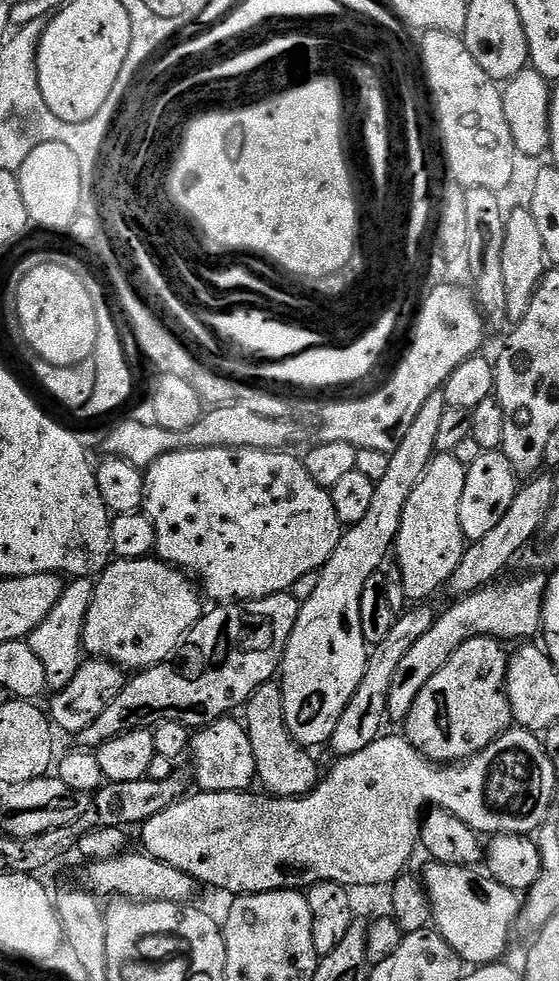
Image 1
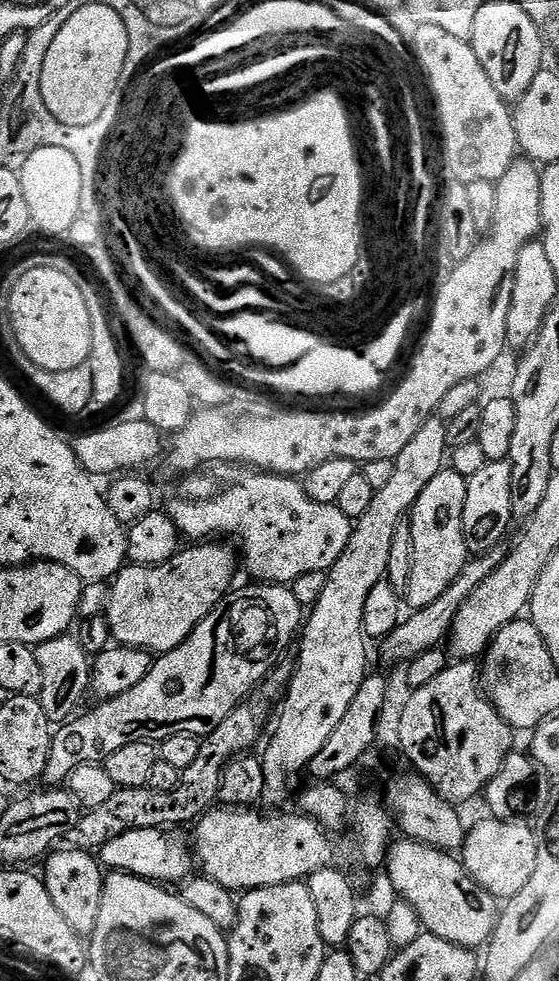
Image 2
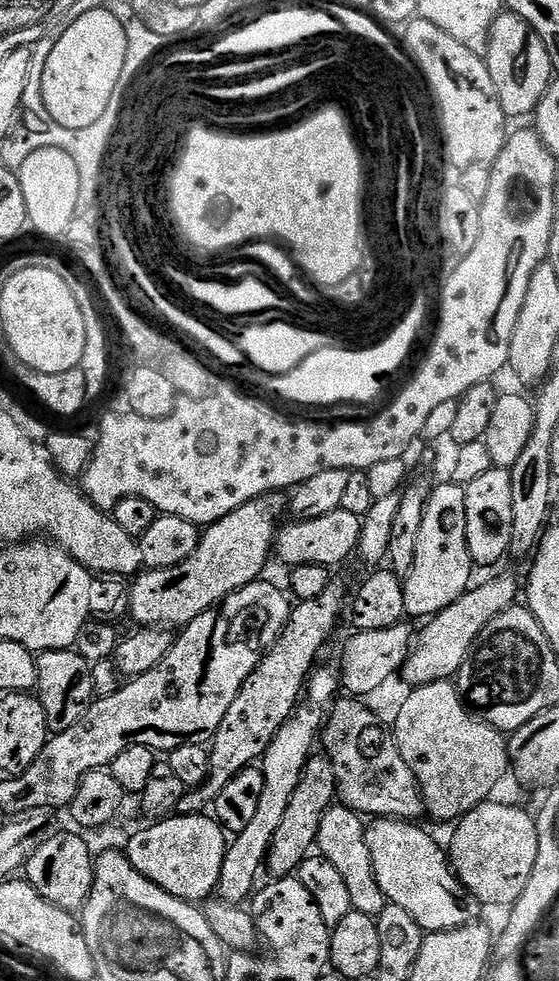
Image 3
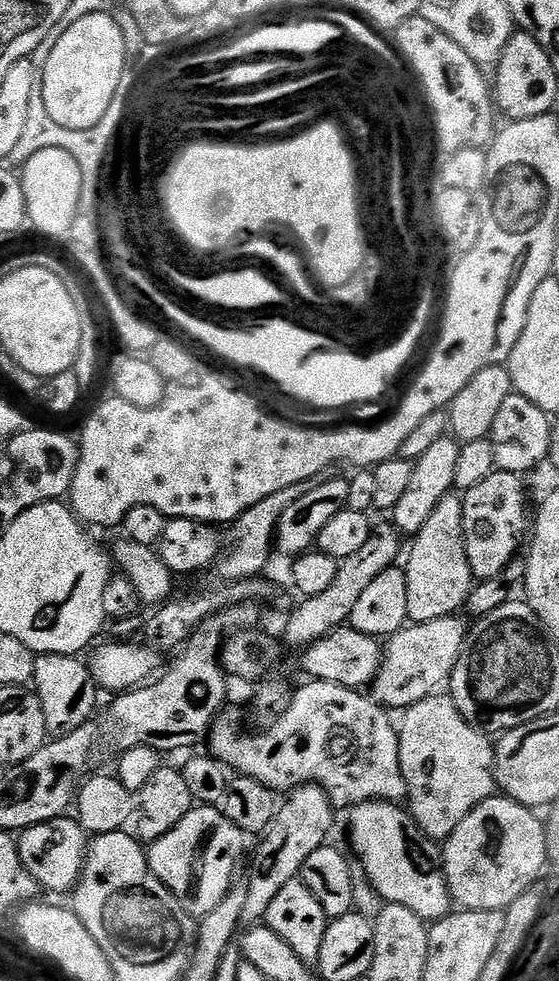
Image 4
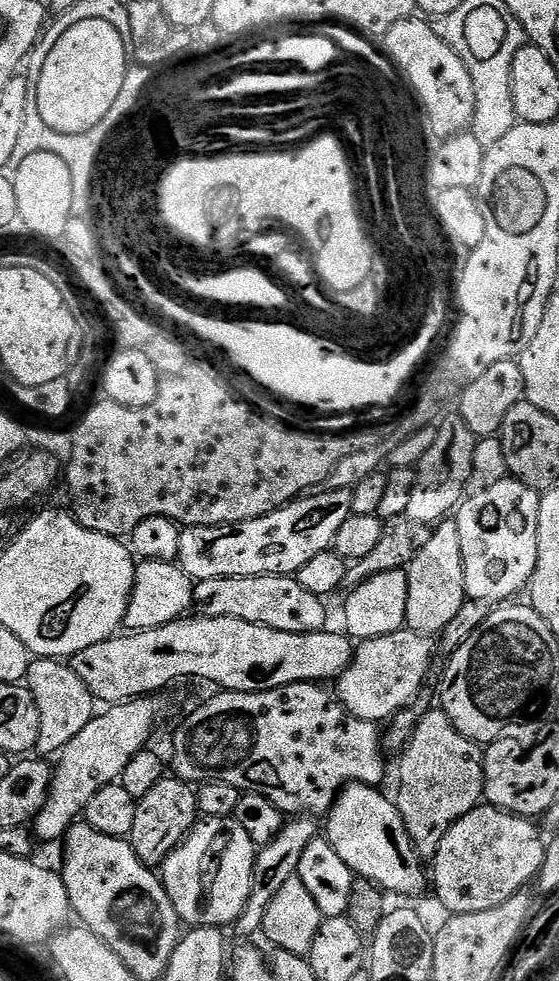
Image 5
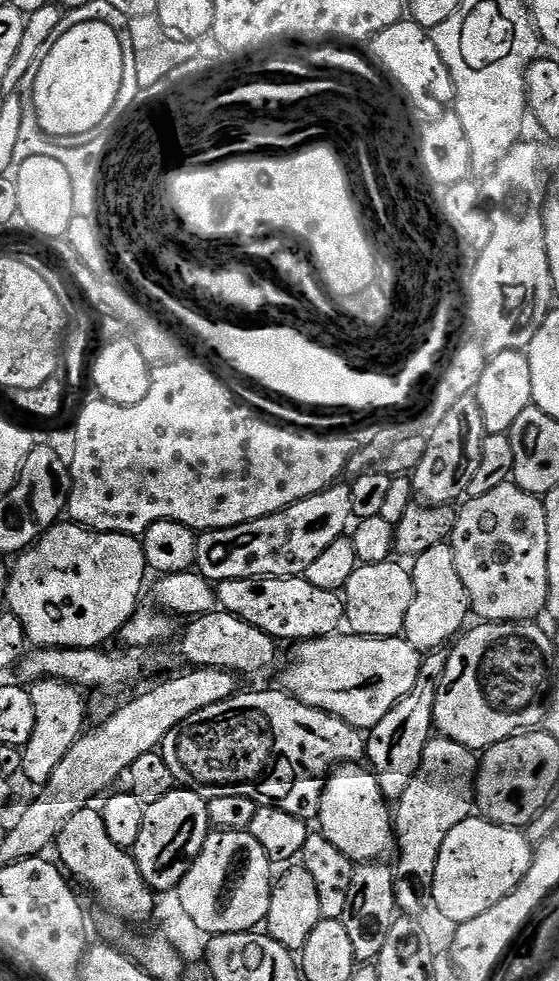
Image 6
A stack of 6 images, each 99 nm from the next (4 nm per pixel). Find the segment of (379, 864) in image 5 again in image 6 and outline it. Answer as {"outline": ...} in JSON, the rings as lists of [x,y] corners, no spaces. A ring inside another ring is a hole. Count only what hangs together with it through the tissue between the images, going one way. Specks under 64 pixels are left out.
{"outline":[[[359,763],[339,765],[320,798],[319,831],[353,862],[376,862],[394,844],[394,812],[384,799],[376,775]]]}

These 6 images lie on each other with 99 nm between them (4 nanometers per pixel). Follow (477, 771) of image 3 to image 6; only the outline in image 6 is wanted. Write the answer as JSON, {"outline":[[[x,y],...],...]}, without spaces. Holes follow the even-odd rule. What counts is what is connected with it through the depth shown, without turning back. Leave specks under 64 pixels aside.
{"outline":[[[437,735],[429,740],[426,750],[416,767],[410,786],[400,795],[394,804],[394,848],[400,851],[400,857],[394,863],[394,886],[396,887],[396,907],[401,913],[416,914],[429,899],[434,882],[434,866],[438,866],[438,854],[442,850],[442,842],[446,842],[446,834],[458,826],[458,822],[473,815],[476,803],[476,770],[477,753],[445,736]]]}

